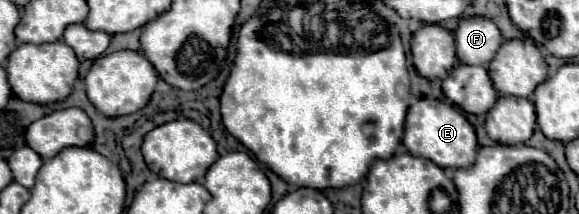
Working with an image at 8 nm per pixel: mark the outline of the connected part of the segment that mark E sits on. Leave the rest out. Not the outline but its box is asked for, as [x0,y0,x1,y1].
[402,98,478,168]

